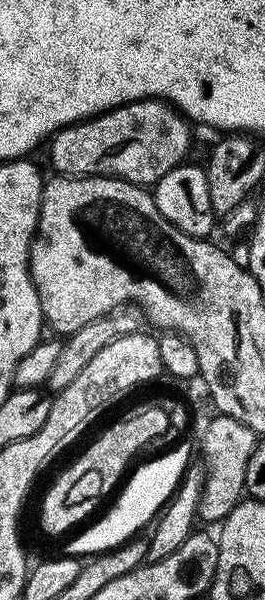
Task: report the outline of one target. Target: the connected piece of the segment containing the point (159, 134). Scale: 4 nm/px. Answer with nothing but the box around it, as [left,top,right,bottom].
[50,100,191,188]

